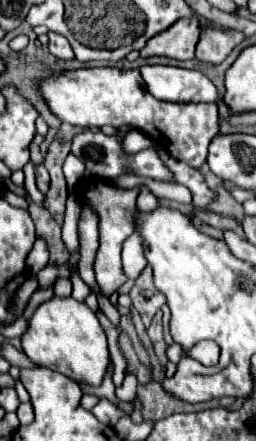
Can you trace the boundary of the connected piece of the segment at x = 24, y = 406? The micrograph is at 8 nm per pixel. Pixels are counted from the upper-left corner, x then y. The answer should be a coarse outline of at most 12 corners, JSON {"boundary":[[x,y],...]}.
{"boundary":[[20,403],[16,413],[20,425],[34,421],[30,403]]}

